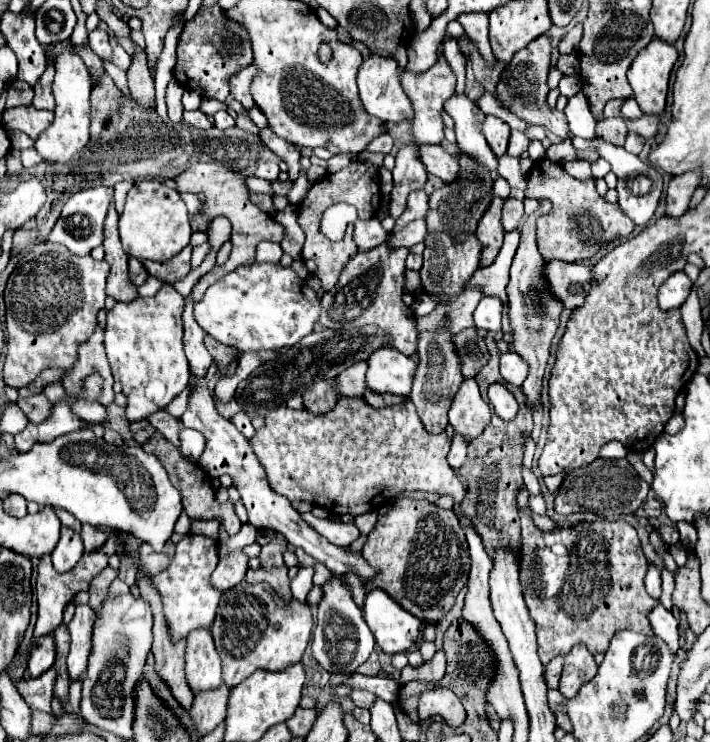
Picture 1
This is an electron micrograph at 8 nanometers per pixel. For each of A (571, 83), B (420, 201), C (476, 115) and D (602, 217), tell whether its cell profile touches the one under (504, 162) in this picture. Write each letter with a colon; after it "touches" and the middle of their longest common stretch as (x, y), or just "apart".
A: apart
B: apart
C: touches (498, 165)
D: touches (527, 182)

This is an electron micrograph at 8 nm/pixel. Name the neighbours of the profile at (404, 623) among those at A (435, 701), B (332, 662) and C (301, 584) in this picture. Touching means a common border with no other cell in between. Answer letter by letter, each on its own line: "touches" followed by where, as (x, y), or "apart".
A: apart
B: touches (368, 626)
C: apart

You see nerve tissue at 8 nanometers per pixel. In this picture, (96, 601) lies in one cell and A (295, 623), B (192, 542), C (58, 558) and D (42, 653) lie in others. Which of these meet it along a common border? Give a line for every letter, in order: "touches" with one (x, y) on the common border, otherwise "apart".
A: apart
B: apart
C: apart
D: apart

